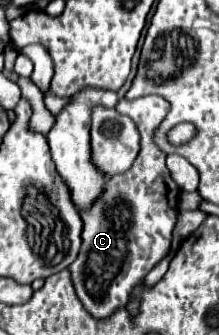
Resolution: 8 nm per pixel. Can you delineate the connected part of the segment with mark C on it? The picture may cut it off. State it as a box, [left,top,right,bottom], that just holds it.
[68,96,180,318]

